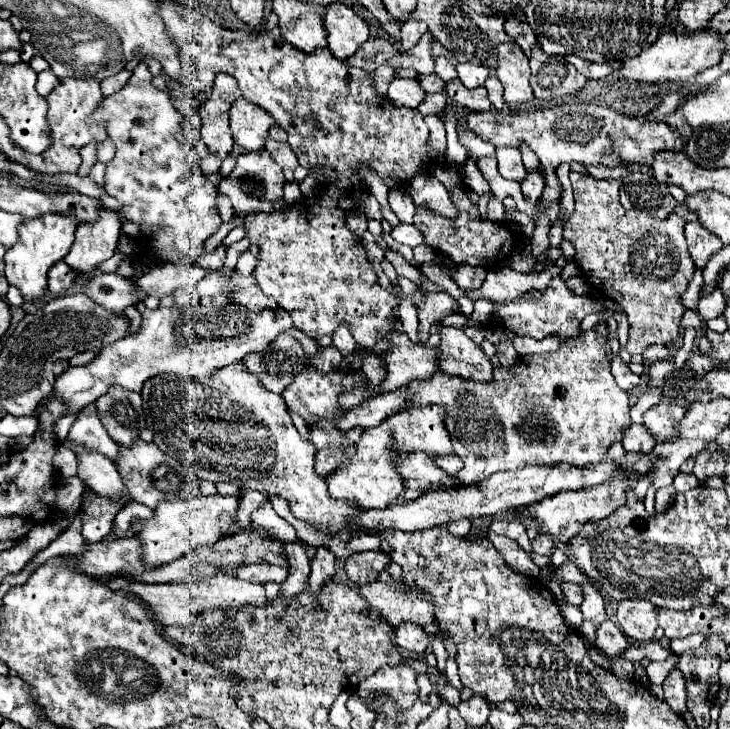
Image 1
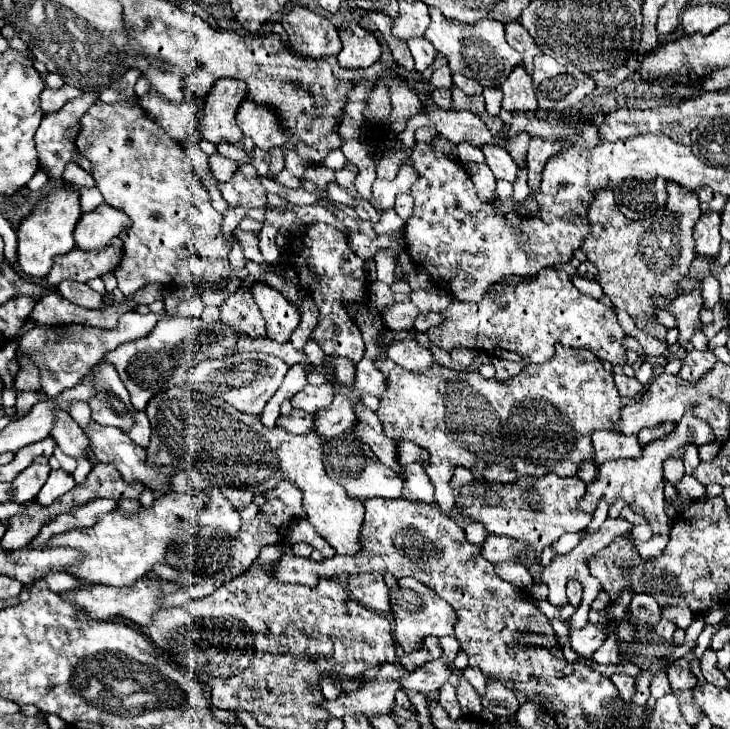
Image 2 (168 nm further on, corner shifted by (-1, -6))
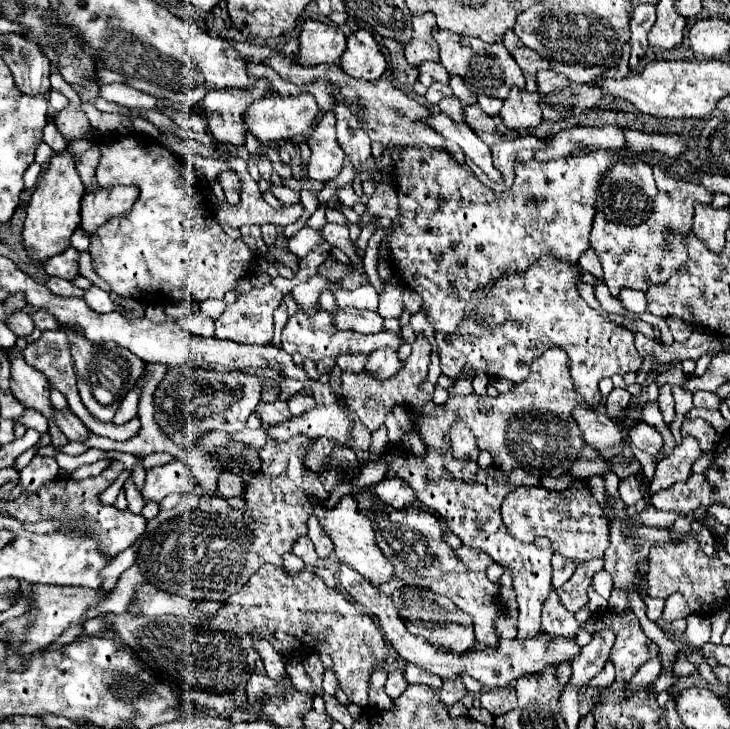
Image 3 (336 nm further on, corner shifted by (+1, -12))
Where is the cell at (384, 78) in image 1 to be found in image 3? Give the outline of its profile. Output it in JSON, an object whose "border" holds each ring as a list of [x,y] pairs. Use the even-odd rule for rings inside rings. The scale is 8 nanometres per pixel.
{"border":[[[326,112],[316,122],[316,126],[308,138],[308,146],[312,150],[312,158],[310,158],[310,166],[308,166],[310,180],[328,182],[328,180],[336,178],[342,170],[342,160],[346,154],[336,138],[334,112]]]}

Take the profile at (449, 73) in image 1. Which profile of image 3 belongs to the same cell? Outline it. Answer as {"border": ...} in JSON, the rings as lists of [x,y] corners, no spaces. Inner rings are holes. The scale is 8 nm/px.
{"border":[[[434,82],[434,84],[428,88],[428,92],[426,92],[426,100],[428,100],[428,104],[436,106],[436,104],[438,104],[444,96],[448,96],[448,94],[452,94],[452,90],[450,90],[448,84],[438,84],[438,82]]]}

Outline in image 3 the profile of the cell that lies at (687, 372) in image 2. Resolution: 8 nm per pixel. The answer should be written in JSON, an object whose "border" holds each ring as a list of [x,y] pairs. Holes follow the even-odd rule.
{"border":[[[670,384],[660,386],[658,404],[660,404],[660,408],[662,408],[664,422],[666,422],[666,424],[670,424],[670,422],[674,420],[674,398],[672,398],[672,386],[670,386]]]}

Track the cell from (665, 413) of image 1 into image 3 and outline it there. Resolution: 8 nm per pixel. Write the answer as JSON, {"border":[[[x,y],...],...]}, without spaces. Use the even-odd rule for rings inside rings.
{"border":[[[638,424],[638,428],[630,430],[630,444],[654,456],[662,448],[662,434],[650,424]]]}

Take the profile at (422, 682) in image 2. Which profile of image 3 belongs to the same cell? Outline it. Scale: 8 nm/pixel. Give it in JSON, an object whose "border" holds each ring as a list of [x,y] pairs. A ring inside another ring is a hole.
{"border":[[[446,678],[444,684],[442,684],[442,688],[440,688],[440,692],[438,692],[440,700],[442,700],[446,706],[452,706],[452,704],[458,702],[464,694],[466,694],[466,688],[464,688],[464,684],[462,684],[458,678],[450,678],[450,680]]]}

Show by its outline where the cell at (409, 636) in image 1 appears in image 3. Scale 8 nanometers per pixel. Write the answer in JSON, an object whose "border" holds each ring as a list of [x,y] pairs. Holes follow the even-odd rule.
{"border":[[[406,664],[406,670],[404,670],[404,676],[406,676],[406,682],[408,684],[426,684],[428,688],[432,690],[438,690],[440,684],[442,684],[442,678],[440,676],[434,676],[432,672],[426,672],[414,664]]]}

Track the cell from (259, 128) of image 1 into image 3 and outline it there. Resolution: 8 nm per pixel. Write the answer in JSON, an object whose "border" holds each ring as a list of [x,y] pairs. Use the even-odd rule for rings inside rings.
{"border":[[[274,94],[274,96],[266,96],[266,98],[250,104],[250,108],[242,116],[242,122],[244,122],[244,130],[248,134],[252,134],[260,144],[270,144],[270,142],[292,140],[294,136],[300,136],[302,132],[306,132],[310,128],[312,120],[318,114],[320,114],[318,104],[310,94],[302,94],[296,98],[294,96],[282,98],[282,96]]]}

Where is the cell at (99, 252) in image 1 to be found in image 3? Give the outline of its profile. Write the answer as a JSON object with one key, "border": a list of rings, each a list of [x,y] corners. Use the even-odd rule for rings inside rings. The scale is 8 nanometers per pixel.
{"border":[[[134,186],[112,188],[112,190],[98,188],[98,192],[86,194],[82,198],[82,210],[80,210],[82,232],[86,236],[94,236],[102,224],[110,222],[116,216],[124,216],[132,208],[136,198],[138,190]]]}

